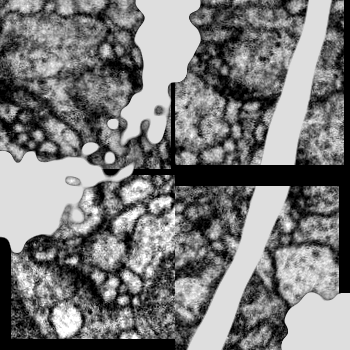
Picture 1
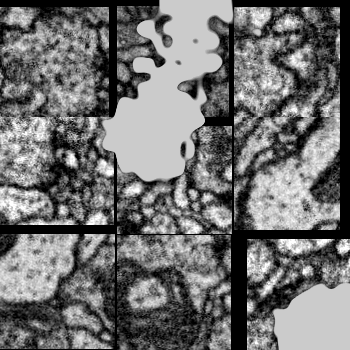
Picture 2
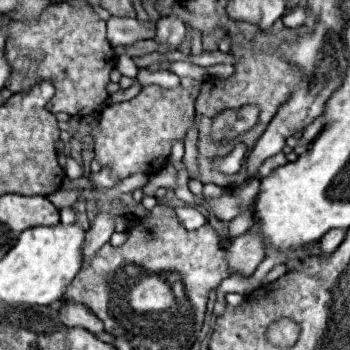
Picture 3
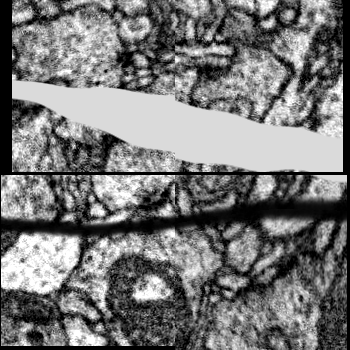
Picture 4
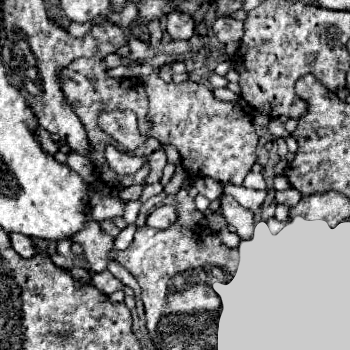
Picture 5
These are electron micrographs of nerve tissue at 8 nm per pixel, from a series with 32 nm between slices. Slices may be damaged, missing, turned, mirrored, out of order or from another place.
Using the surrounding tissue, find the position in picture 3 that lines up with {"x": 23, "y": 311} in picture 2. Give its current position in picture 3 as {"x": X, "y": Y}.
{"x": 25, "y": 313}

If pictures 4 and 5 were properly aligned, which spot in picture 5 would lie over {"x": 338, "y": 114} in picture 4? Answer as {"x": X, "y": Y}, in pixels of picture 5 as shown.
{"x": 5, "y": 119}

